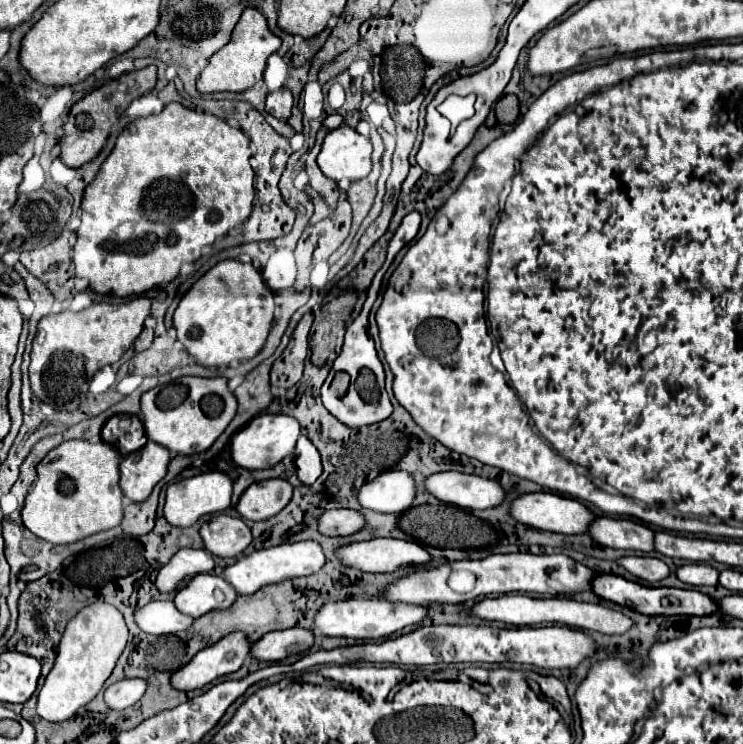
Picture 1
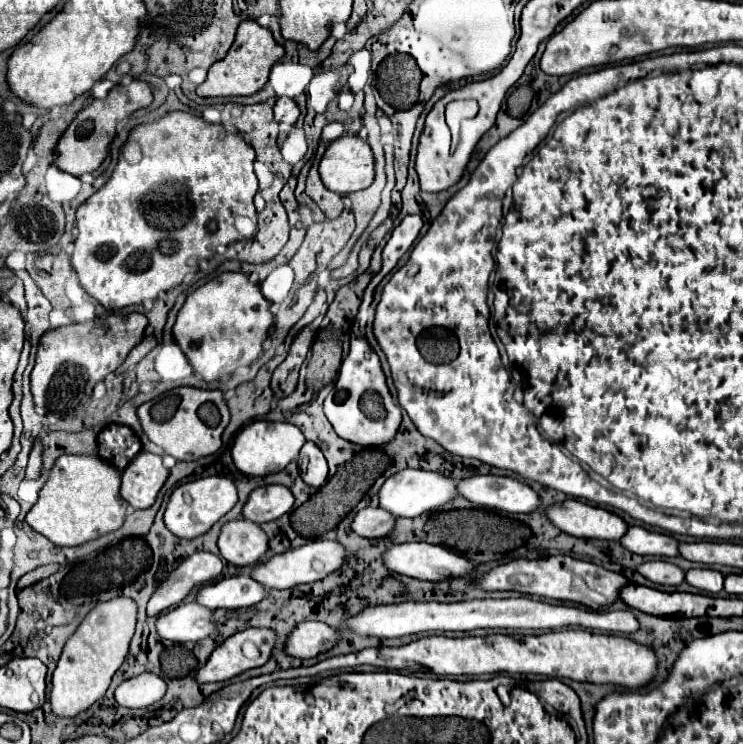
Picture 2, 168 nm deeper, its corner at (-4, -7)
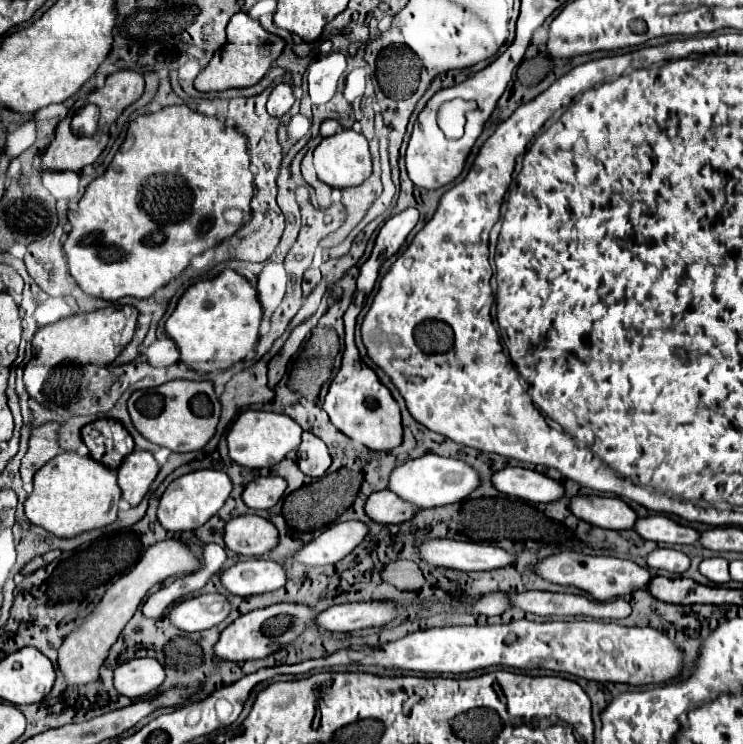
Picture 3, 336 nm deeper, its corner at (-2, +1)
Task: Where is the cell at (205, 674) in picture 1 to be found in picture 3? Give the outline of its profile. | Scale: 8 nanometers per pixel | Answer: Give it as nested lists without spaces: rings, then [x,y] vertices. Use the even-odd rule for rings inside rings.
[[[278,603],[260,611],[246,613],[222,631],[218,643],[214,645],[214,657],[222,661],[248,661],[268,657],[282,645],[292,643],[310,623],[314,623],[314,615],[310,613],[310,609],[306,609],[306,605]]]

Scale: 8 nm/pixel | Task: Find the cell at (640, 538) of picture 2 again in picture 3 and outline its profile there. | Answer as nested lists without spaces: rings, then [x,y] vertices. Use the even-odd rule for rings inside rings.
[[[650,515],[644,519],[638,519],[634,525],[634,531],[648,541],[656,543],[668,543],[668,545],[692,545],[698,541],[700,533],[692,527],[678,525],[666,515]]]

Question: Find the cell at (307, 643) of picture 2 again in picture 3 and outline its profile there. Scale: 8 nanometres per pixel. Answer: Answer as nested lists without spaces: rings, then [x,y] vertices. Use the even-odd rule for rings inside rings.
[[[350,603],[322,611],[316,617],[316,625],[330,633],[350,633],[364,627],[382,627],[394,617],[394,603]]]

